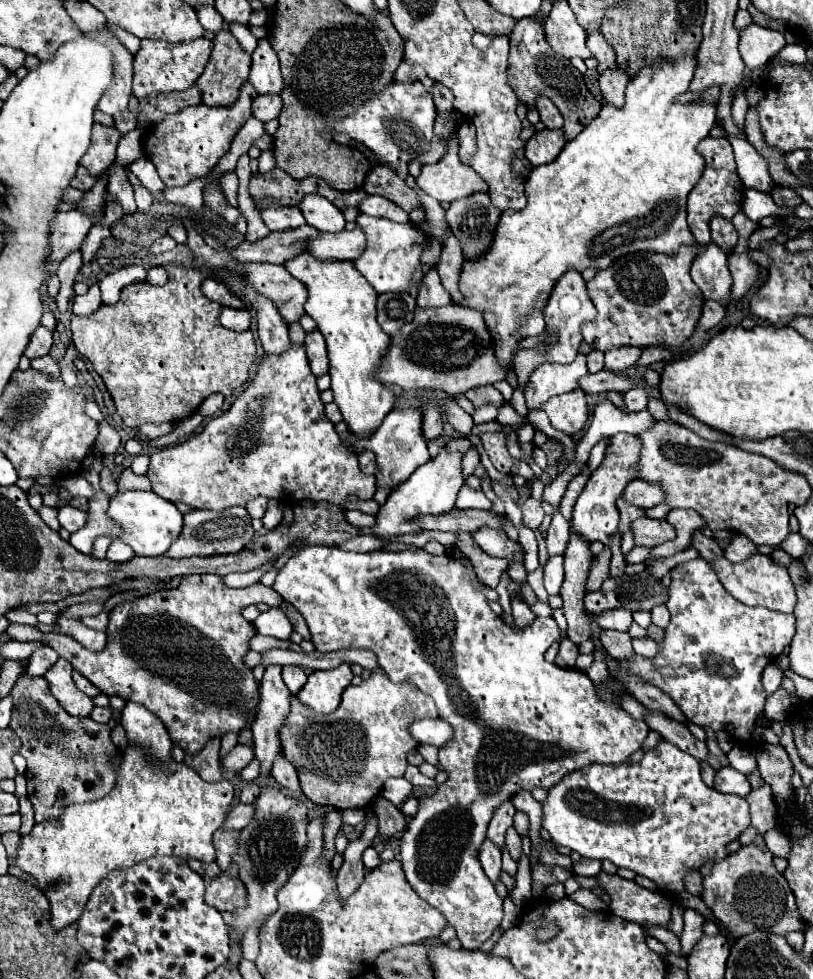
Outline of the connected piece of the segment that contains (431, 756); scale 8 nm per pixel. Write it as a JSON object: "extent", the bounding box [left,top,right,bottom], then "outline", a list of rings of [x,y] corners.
{"extent":[418,744,438,764],"outline":[[[420,744],[420,746],[418,746],[418,752],[422,754],[422,758],[424,758],[428,764],[438,764],[438,748],[436,748],[436,746]]]}

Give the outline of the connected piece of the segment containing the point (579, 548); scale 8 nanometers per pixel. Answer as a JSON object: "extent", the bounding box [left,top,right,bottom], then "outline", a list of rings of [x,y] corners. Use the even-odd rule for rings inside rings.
{"extent":[560,524,592,646],"outline":[[[570,524],[570,540],[564,550],[564,582],[560,588],[560,598],[564,602],[562,610],[568,622],[568,638],[578,646],[588,640],[588,616],[584,610],[584,594],[586,594],[586,578],[592,564],[590,544],[580,538],[580,534],[572,534]]]}

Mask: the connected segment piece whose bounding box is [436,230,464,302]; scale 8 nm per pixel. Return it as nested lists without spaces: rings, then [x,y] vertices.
[[[448,230],[446,240],[442,242],[442,254],[438,258],[436,270],[440,274],[442,286],[450,292],[454,302],[462,300],[462,294],[458,290],[458,278],[460,278],[462,262],[464,262],[464,254],[460,250],[460,242],[456,242],[456,236],[452,236],[452,232]]]

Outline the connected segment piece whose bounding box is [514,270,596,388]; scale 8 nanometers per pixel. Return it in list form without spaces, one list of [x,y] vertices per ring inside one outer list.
[[[570,270],[566,272],[552,296],[550,296],[550,302],[548,306],[544,308],[544,320],[546,320],[546,332],[556,336],[558,340],[552,342],[550,346],[544,346],[544,348],[534,348],[534,350],[518,350],[516,358],[514,358],[514,372],[518,376],[518,386],[524,388],[528,384],[528,374],[532,374],[532,370],[536,370],[536,366],[540,366],[540,362],[558,362],[558,364],[568,364],[572,362],[572,358],[576,358],[578,354],[578,348],[582,344],[582,332],[580,332],[580,326],[584,322],[590,322],[596,318],[596,308],[586,292],[586,282],[584,278],[580,276],[580,272],[576,270]]]

